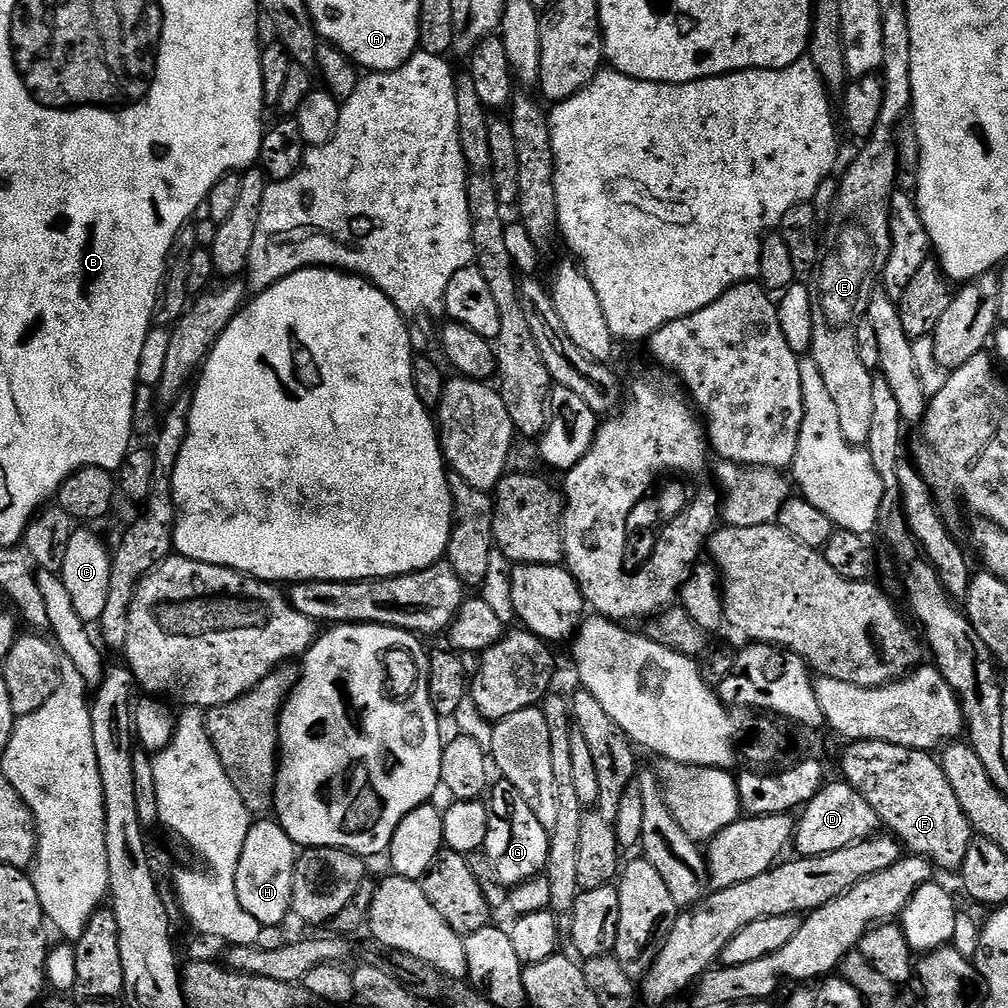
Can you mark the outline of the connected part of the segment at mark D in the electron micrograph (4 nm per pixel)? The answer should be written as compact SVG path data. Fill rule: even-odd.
M843 782L825 783L815 798L803 805L800 814L800 820L798 816L794 824L794 849L797 857L834 854L834 850L842 850L867 840L878 832L878 821L870 802L866 802L858 790Z

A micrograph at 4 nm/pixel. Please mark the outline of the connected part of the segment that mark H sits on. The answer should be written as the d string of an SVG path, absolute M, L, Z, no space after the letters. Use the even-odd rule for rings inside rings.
M264 818L253 823L246 834L246 842L242 846L242 858L238 858L236 871L236 889L238 902L242 902L242 910L250 914L261 924L285 923L292 910L292 887L294 886L294 870L298 845L286 834L286 830L275 819Z

